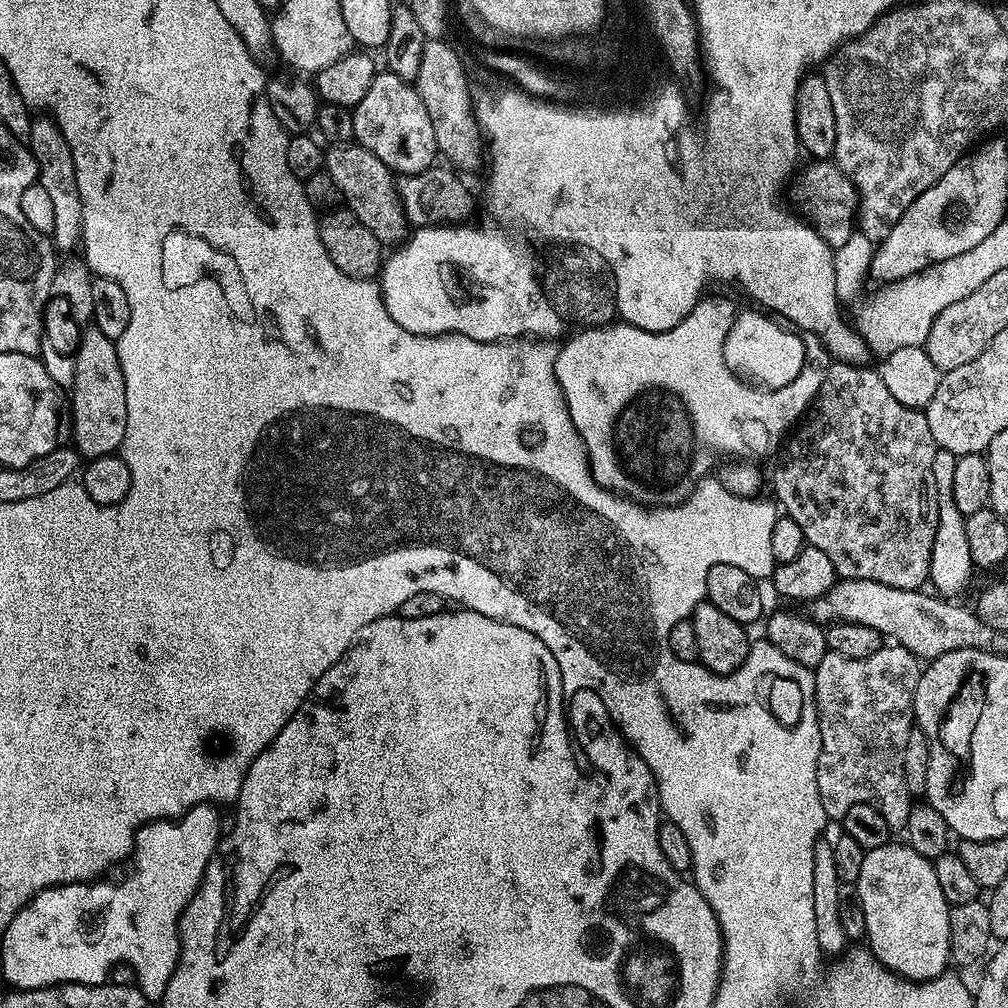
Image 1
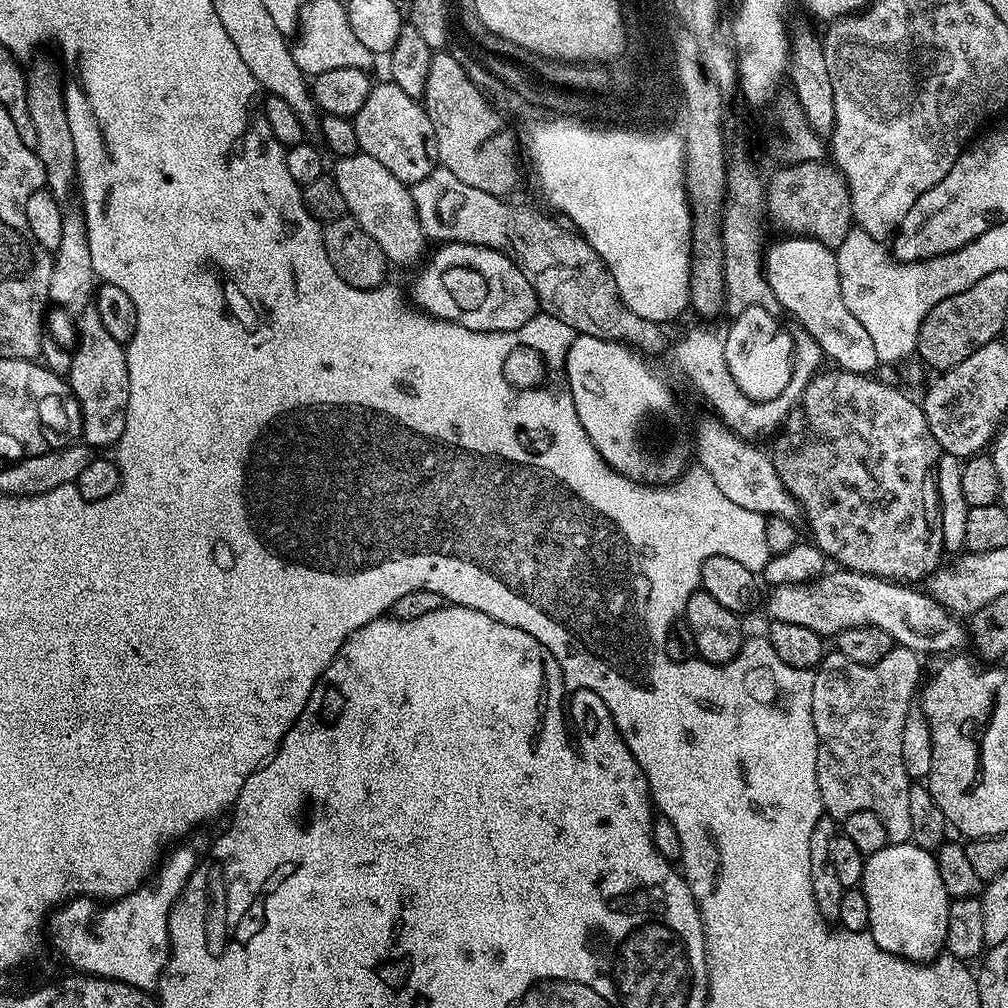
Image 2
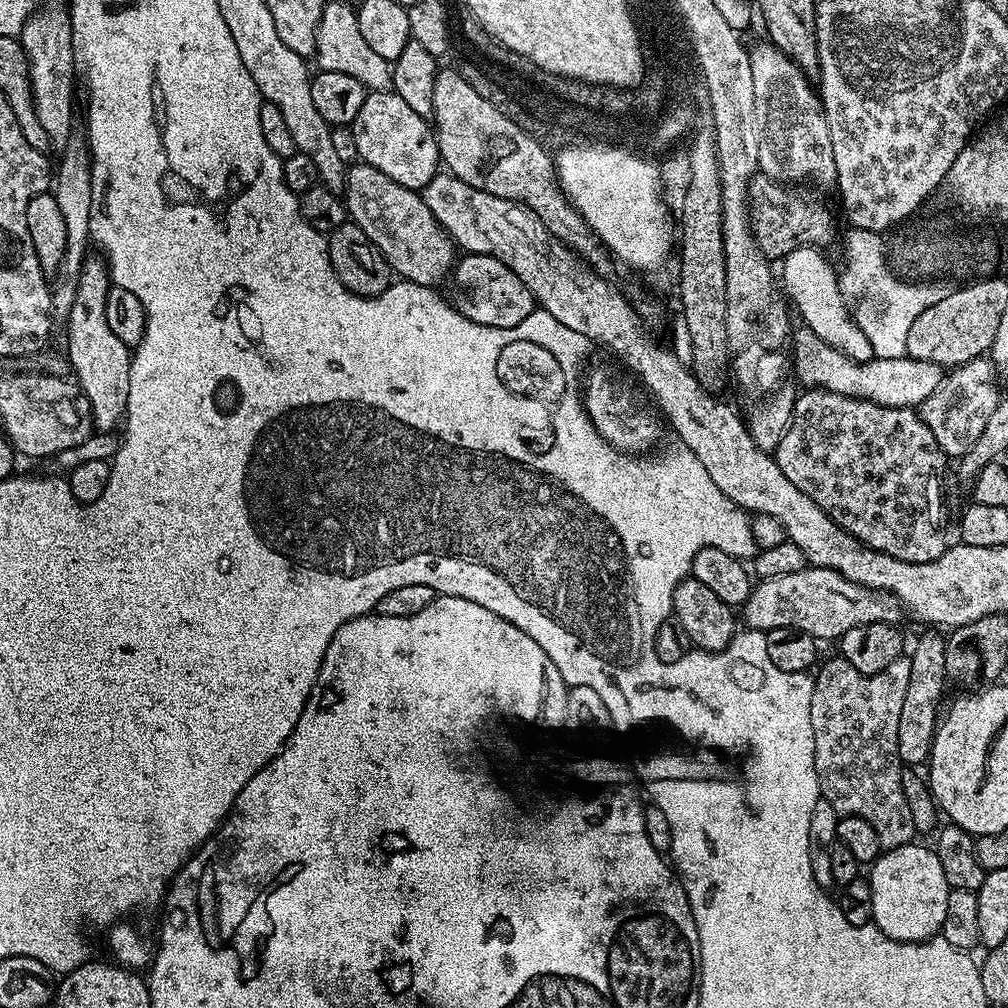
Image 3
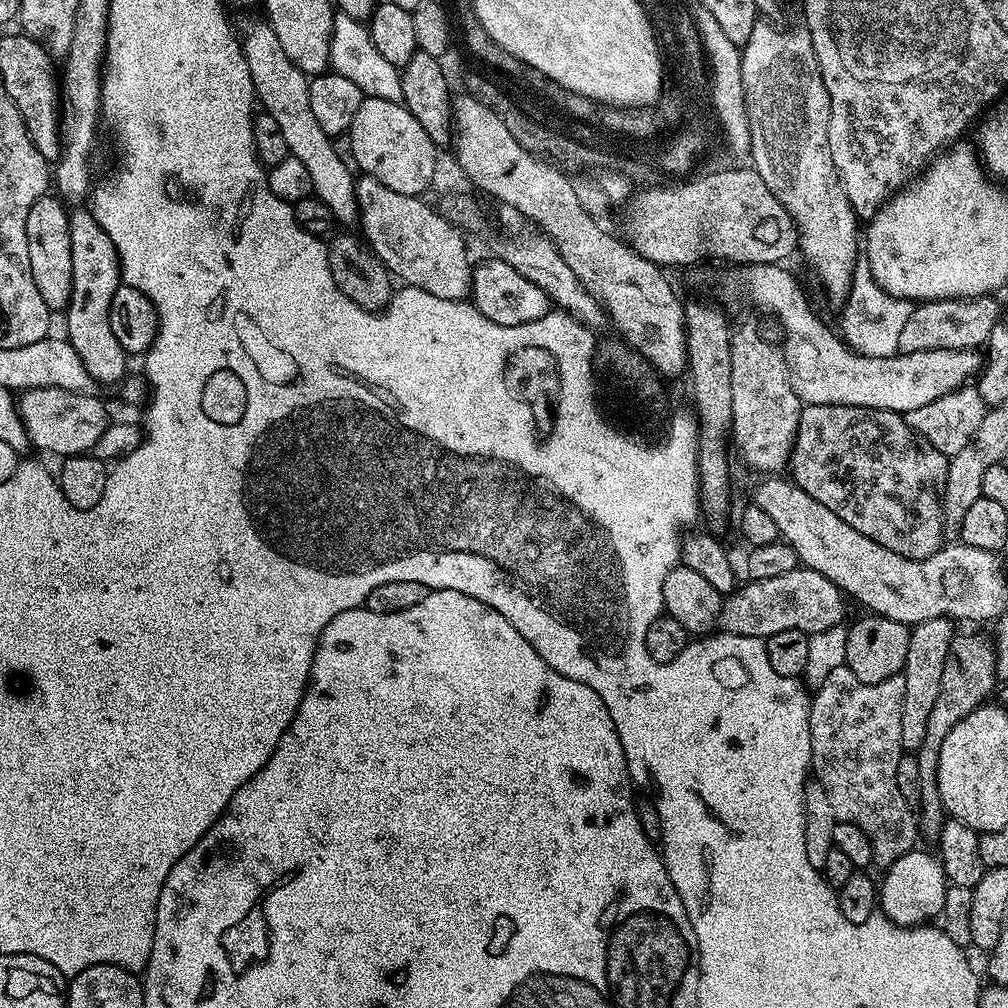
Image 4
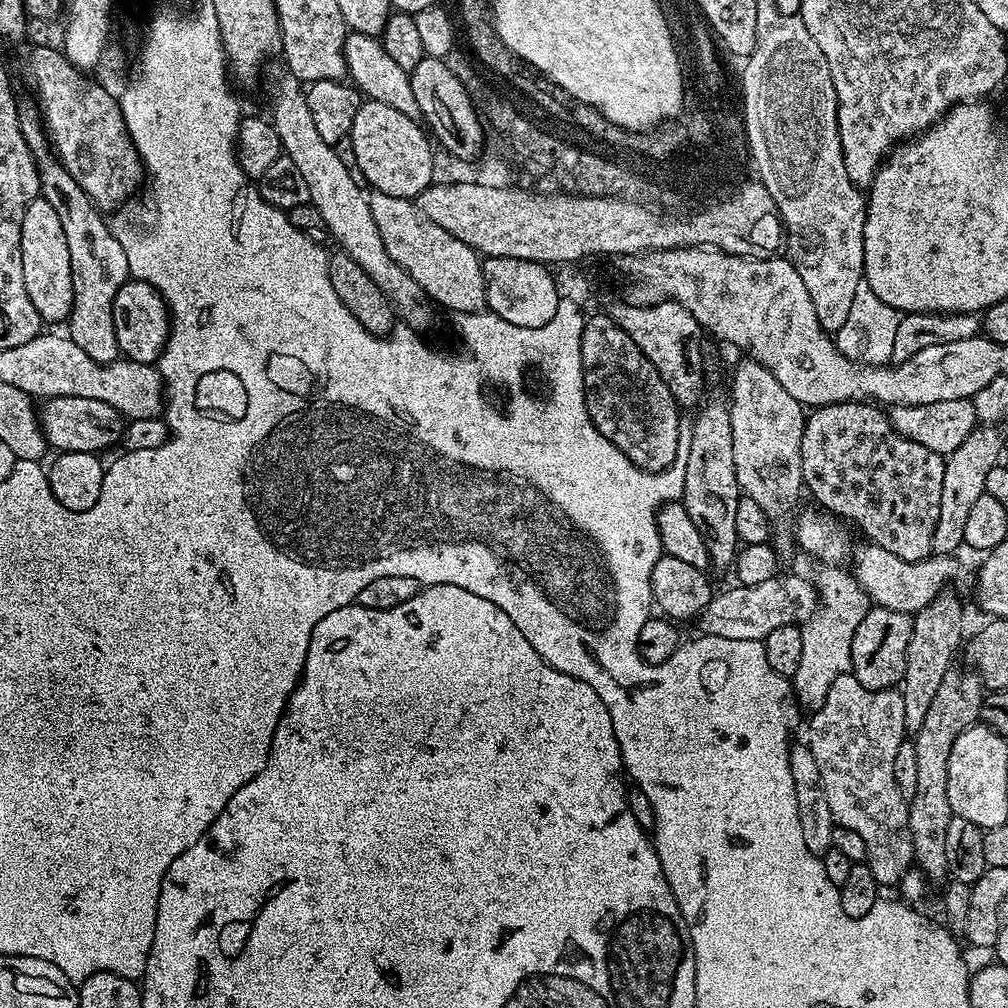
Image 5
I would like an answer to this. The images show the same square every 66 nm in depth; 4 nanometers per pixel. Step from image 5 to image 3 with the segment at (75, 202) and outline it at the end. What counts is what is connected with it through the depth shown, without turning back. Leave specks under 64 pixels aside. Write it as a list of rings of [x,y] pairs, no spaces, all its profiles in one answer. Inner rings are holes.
[[[92,254],[87,257],[75,279],[74,304],[66,323],[66,359],[75,383],[90,402],[93,429],[111,432],[123,421],[128,411],[132,352],[129,345],[115,336],[114,330],[110,330],[110,322],[106,322],[106,294],[110,287],[110,277],[107,263],[99,255],[96,256]]]

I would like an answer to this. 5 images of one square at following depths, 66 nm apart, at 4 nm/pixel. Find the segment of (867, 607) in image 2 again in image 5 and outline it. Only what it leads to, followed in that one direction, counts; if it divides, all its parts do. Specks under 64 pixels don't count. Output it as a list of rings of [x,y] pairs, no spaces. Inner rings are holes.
[[[777,575],[770,578],[770,582],[761,582],[758,586],[741,584],[731,586],[725,592],[717,591],[699,614],[699,631],[705,636],[764,641],[766,634],[778,630],[778,626],[803,625],[818,607],[815,583],[800,576],[783,576]]]

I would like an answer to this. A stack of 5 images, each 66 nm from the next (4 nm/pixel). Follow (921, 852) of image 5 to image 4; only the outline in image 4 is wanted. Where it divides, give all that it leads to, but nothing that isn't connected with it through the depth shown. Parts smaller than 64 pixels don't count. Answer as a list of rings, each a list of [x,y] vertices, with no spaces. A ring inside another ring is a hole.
[[[968,632],[965,636],[956,634],[950,642],[950,650],[943,667],[942,686],[939,687],[939,695],[935,699],[934,710],[931,711],[930,718],[927,719],[925,741],[922,742],[919,751],[915,753],[921,782],[918,828],[923,835],[925,832],[932,838],[939,837],[946,819],[944,804],[940,800],[938,786],[936,785],[938,756],[946,734],[950,734],[950,730],[954,730],[954,726],[958,726],[958,722],[962,722],[962,718],[966,718],[966,714],[970,714],[985,703],[991,697],[988,695],[992,691],[993,695],[997,688],[996,649],[993,641],[989,637],[987,640],[980,632]]]

